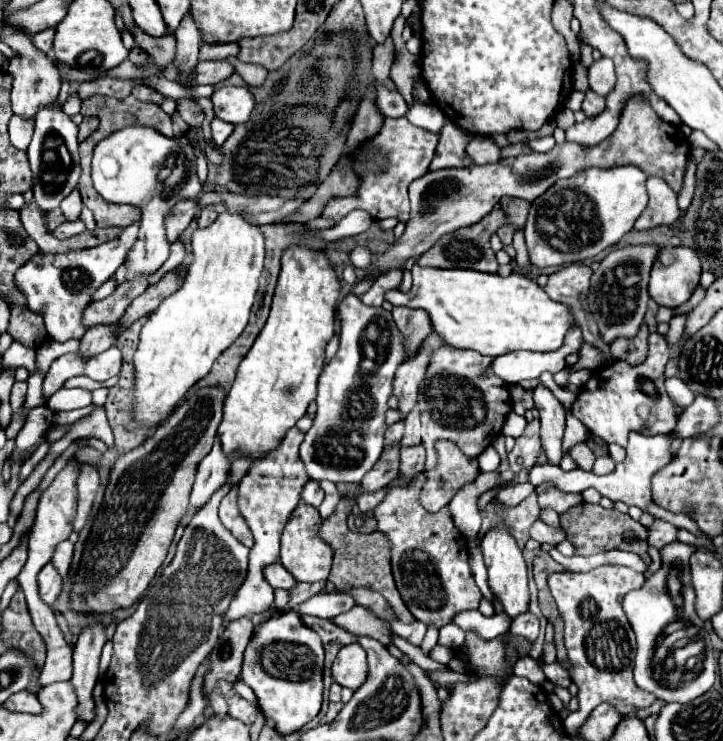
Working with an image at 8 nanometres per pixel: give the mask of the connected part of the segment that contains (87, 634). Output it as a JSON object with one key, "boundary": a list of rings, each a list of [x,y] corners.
{"boundary":[[[93,624],[79,634],[75,652],[73,652],[73,676],[71,684],[77,694],[77,720],[91,724],[95,720],[95,700],[93,688],[99,676],[99,658],[105,646],[105,628]]]}

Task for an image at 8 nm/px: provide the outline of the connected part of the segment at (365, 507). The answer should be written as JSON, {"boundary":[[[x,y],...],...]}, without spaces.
{"boundary":[[[385,488],[379,490],[379,492],[375,492],[375,494],[363,494],[363,496],[359,498],[359,508],[361,508],[361,512],[373,510],[383,498],[385,498]]]}

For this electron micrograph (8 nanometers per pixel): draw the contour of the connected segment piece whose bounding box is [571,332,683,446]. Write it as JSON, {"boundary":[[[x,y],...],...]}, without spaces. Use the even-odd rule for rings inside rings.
{"boundary":[[[653,332],[649,336],[649,356],[639,366],[629,366],[623,360],[613,362],[607,368],[597,368],[589,382],[583,386],[581,394],[573,402],[573,416],[581,420],[587,430],[605,440],[627,446],[629,432],[639,432],[645,436],[669,434],[677,424],[683,408],[677,406],[665,390],[665,364],[669,360],[669,346],[663,336]]]}

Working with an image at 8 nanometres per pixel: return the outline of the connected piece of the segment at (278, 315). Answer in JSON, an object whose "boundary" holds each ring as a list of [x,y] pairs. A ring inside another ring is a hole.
{"boundary":[[[303,246],[285,250],[271,314],[237,368],[237,378],[225,400],[223,422],[217,430],[219,444],[229,462],[233,462],[233,456],[251,460],[267,456],[283,442],[287,430],[305,416],[307,406],[315,400],[325,346],[333,338],[333,314],[339,290],[341,284],[325,252]]]}

